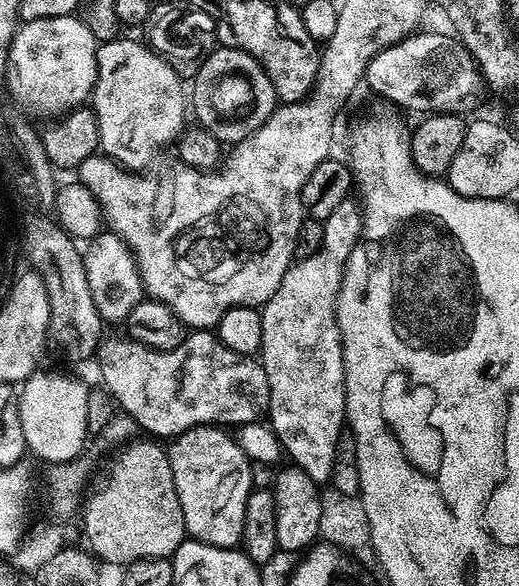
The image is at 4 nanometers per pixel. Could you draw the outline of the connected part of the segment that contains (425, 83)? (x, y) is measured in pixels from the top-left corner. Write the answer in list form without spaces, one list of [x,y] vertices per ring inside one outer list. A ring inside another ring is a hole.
[[[415,31],[403,41],[398,41],[392,47],[381,49],[368,63],[364,78],[365,88],[379,93],[386,101],[395,101],[402,109],[411,109],[417,115],[432,113],[465,114],[465,109],[474,109],[482,101],[484,82],[478,64],[474,62],[470,52],[462,46],[457,37],[446,33],[422,33]]]

